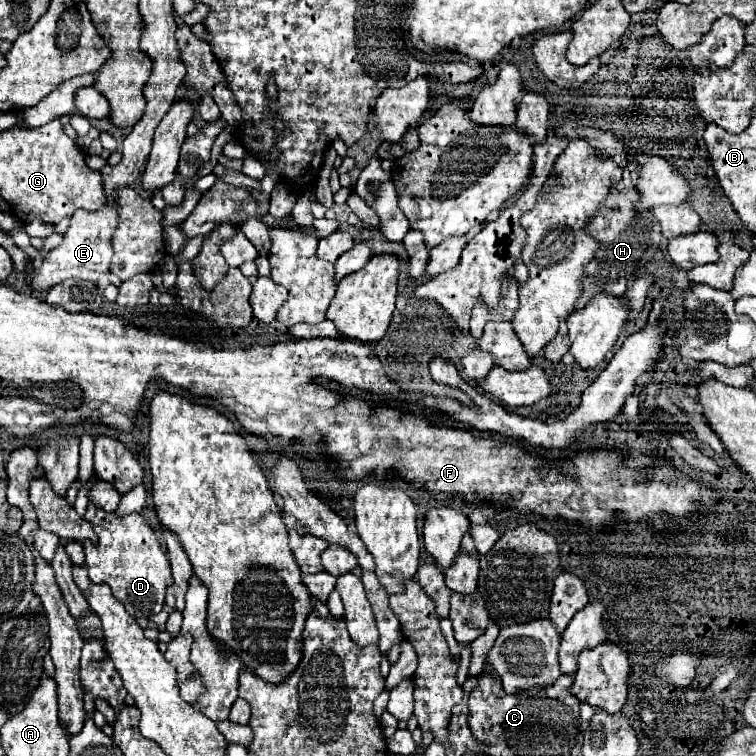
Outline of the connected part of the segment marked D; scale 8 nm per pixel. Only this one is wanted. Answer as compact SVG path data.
M88 504L84 518L92 524L98 536L96 546L84 544L88 578L94 584L108 584L112 594L126 606L130 616L150 618L158 614L164 608L164 596L166 588L172 586L172 576L168 556L162 550L154 530L138 512L120 518L114 512L98 512L94 504Z

